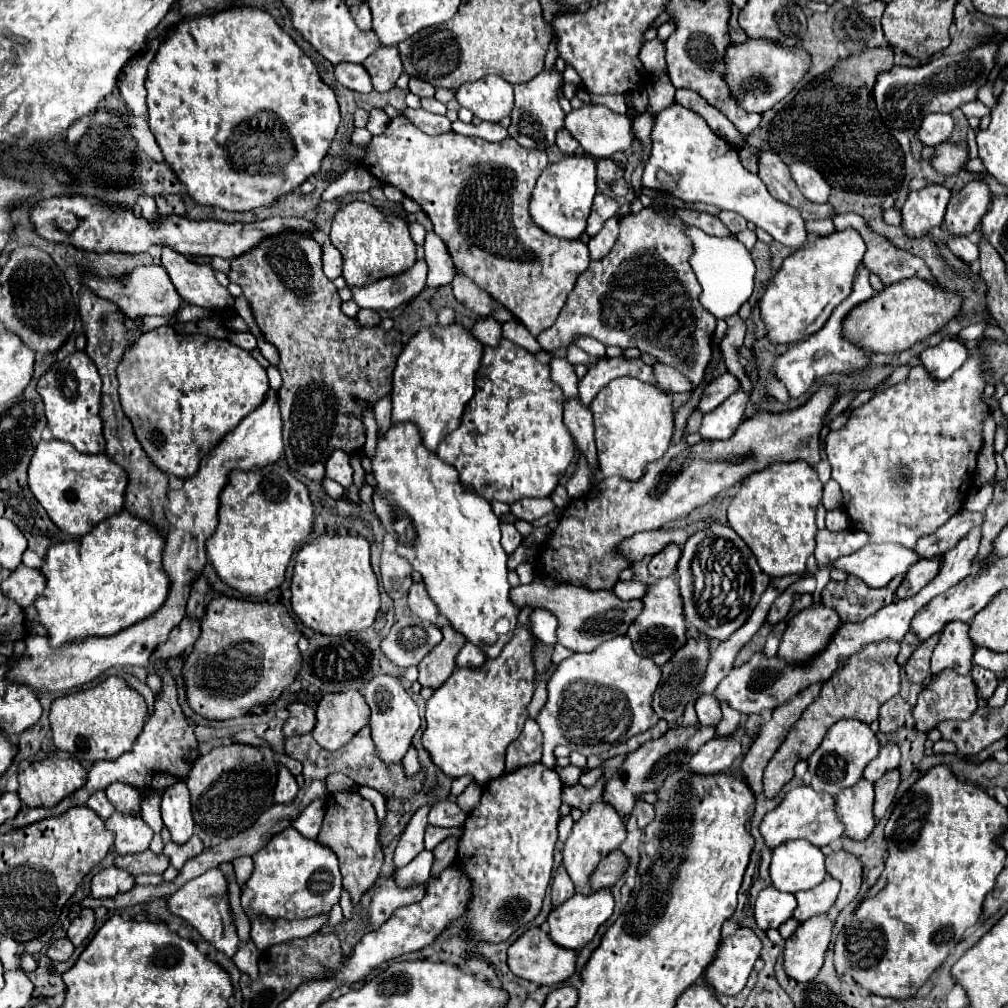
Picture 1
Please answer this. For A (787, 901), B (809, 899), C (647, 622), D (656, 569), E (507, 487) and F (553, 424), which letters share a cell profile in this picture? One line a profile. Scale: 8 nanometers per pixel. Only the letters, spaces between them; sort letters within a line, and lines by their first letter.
A
B
C
D
E F

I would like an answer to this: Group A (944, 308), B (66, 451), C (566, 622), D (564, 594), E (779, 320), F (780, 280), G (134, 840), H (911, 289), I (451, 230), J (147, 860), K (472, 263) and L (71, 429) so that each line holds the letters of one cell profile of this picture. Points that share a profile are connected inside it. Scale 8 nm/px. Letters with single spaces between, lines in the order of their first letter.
A H
B
C D
E F
G
I K
J
L

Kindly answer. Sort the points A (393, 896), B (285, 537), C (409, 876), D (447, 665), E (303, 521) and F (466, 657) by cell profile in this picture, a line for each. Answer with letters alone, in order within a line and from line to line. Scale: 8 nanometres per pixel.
A
B E
C
D
F

